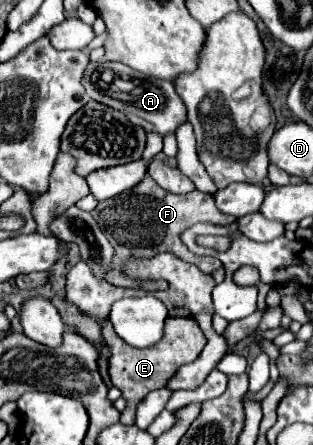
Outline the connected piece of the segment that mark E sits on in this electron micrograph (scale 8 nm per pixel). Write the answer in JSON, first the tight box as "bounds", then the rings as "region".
{"bounds":[102,318,206,424],"region":[[[168,318],[164,340],[160,340],[160,344],[154,344],[152,348],[132,348],[130,344],[124,344],[124,340],[120,340],[120,336],[116,336],[112,332],[110,322],[104,324],[104,328],[102,328],[102,340],[106,342],[106,346],[110,350],[110,358],[108,358],[110,380],[116,388],[120,388],[122,396],[128,402],[120,416],[122,424],[134,424],[134,412],[136,412],[136,406],[140,404],[140,400],[148,392],[164,388],[168,384],[168,380],[172,376],[176,376],[178,368],[194,362],[200,356],[202,348],[206,346],[206,338],[200,332],[200,326],[194,318]]]}

